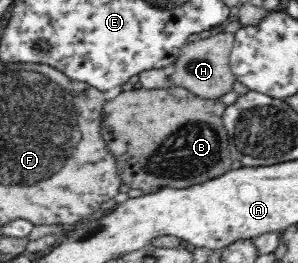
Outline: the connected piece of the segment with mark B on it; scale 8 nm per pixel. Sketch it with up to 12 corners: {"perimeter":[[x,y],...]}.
{"perimeter":[[219,98],[106,101],[101,134],[143,194],[231,170]]}

